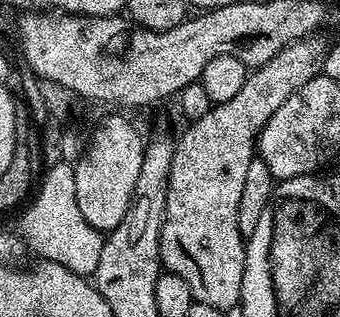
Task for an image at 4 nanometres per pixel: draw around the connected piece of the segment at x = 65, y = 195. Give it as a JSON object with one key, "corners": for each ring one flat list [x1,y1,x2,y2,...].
{"corners":[[69,162,56,163,46,170,42,180,40,177,35,195,28,201,24,209,26,212,21,216,19,235,25,241,28,251,34,252,34,257,54,260,59,262,59,266,67,266,67,270,89,278,94,275,99,263,105,236,96,232,87,218,79,214,79,202,75,202,74,165]]}

